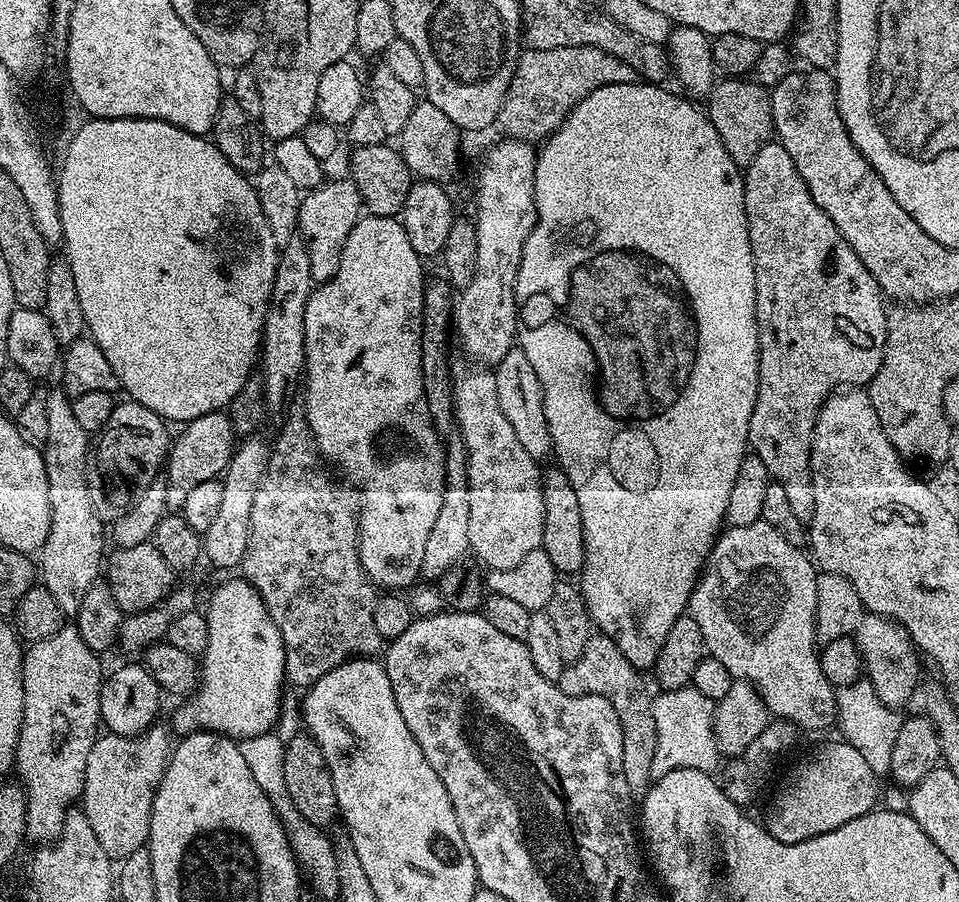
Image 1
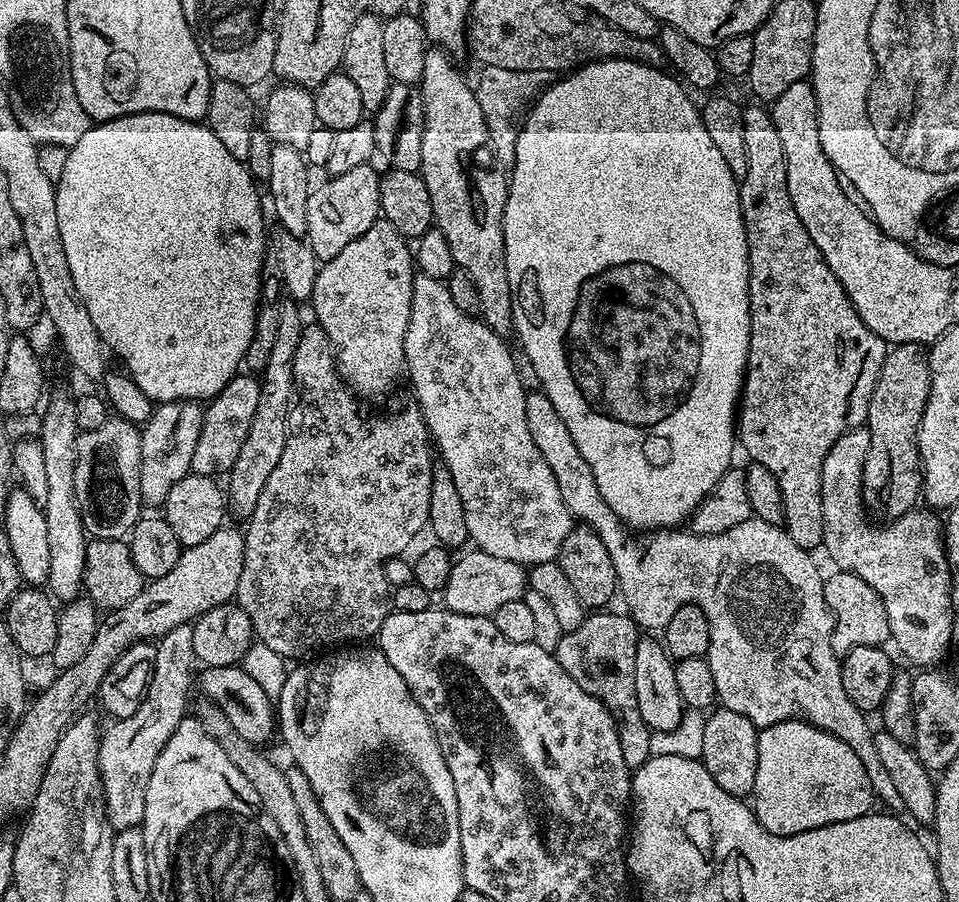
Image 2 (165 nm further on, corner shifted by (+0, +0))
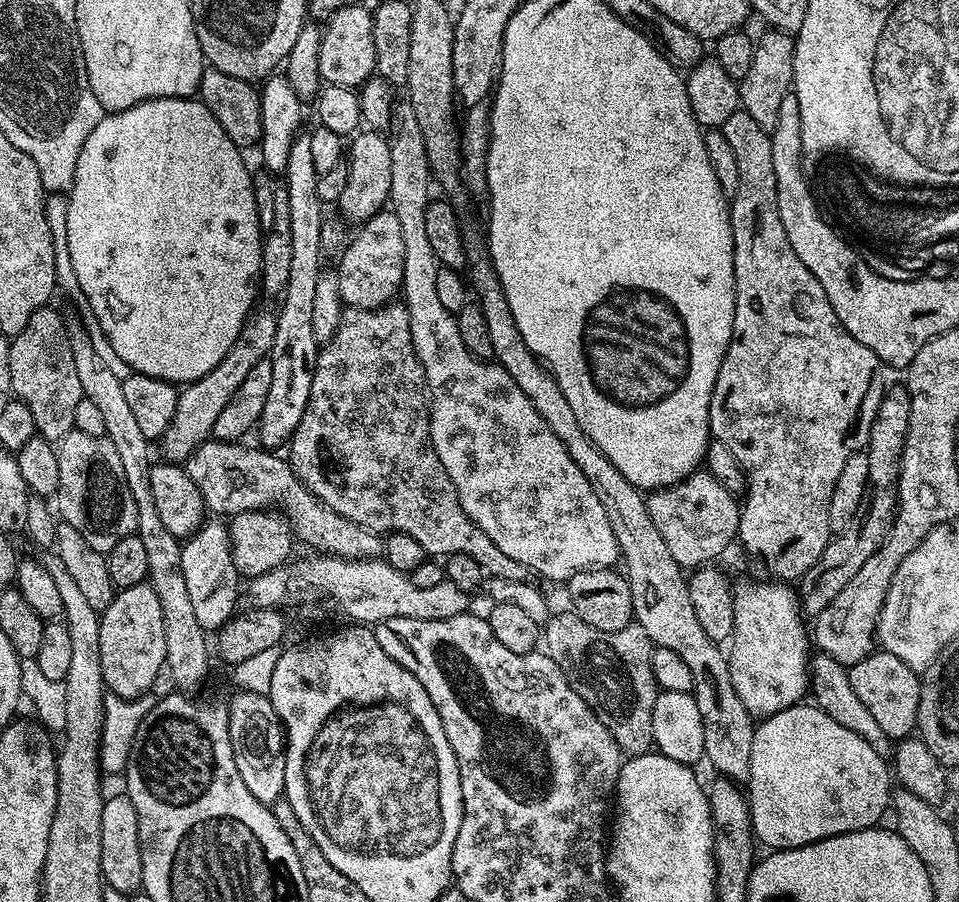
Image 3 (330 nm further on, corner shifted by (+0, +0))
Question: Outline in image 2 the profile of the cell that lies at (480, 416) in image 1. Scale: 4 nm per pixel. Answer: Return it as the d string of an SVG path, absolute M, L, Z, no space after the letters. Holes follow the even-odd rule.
M423 274L412 277L412 309L410 310L410 322L404 339L404 362L406 376L412 379L412 388L416 391L415 403L420 413L424 415L424 424L428 427L431 443L438 449L439 459L450 470L454 478L454 486L458 486L458 494L464 503L466 510L466 530L469 541L479 551L486 554L494 554L494 558L506 558L510 562L518 562L525 566L541 564L556 560L560 555L562 542L566 542L566 534L574 527L574 518L568 512L568 507L562 502L562 493L558 490L558 482L554 480L554 473L546 464L546 458L542 458L541 451L534 444L534 438L530 434L530 426L526 422L526 387L520 381L520 372L516 369L516 360L512 352L507 348L505 337L494 334L483 319L467 316L454 306L454 298L450 298L450 290L447 283L435 280Z

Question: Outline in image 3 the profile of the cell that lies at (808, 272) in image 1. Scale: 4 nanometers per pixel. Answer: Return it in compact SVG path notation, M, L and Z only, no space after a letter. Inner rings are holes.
M746 111L730 114L719 129L726 134L726 142L730 142L734 150L734 159L738 162L738 194L730 197L730 222L734 234L734 278L736 293L734 294L734 326L732 337L728 343L726 354L722 358L722 366L718 370L718 378L714 382L714 394L710 398L709 433L718 442L730 449L730 454L738 458L738 466L744 471L746 491L740 506L740 531L738 544L741 544L756 560L764 563L769 577L780 582L796 582L801 576L822 558L822 550L826 550L828 541L833 535L830 526L830 498L834 498L834 485L838 483L838 474L842 474L842 466L846 466L846 458L853 452L864 452L874 418L878 414L880 399L884 397L886 383L884 372L878 354L870 350L870 346L862 346L858 338L854 338L838 322L838 314L834 314L834 306L830 306L830 298L826 298L826 290L822 290L822 282L806 270L806 265L794 254L794 246L790 246L790 238L786 238L786 230L782 226L782 218L778 218L778 186L774 178L774 150L769 129L758 126L754 118Z

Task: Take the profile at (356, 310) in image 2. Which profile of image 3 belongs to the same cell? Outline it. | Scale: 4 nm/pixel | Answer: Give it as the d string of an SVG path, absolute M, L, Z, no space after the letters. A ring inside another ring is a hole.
M390 210L375 212L371 218L359 225L360 233L339 253L340 268L335 269L338 278L338 290L342 294L345 305L350 308L381 308L384 304L393 303L402 288L402 226L398 226L398 218Z

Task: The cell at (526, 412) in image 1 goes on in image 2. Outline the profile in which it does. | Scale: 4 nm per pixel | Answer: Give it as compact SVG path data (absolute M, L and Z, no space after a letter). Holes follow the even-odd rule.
M543 390L535 391L529 391L526 395L526 422L530 426L534 444L553 471L568 512L583 527L594 530L594 534L602 538L602 546L606 546L610 562L614 562L618 592L621 597L624 595L623 607L633 622L641 629L660 630L682 606L699 606L710 626L710 646L706 659L716 679L717 701L723 707L734 710L734 714L742 714L742 718L750 718L757 729L799 718L807 720L815 728L834 734L846 742L850 750L858 754L858 758L862 758L873 797L878 798L879 803L881 800L885 809L903 809L902 794L898 794L898 786L894 786L890 770L886 770L882 758L878 758L874 728L868 725L869 717L858 706L854 706L850 698L846 698L846 690L842 687L840 660L832 648L832 616L828 613L824 597L825 577L820 576L820 568L812 557L815 555L809 549L798 546L798 542L794 542L794 538L790 538L788 531L781 525L755 518L733 526L722 534L709 536L697 536L691 530L660 530L649 535L652 537L643 548L638 541L632 540L633 533L628 525L620 521L610 506L606 506L606 498L602 498L598 482L594 482L590 465L586 463L586 458L582 458L578 446L574 446L574 438L570 438L566 422L558 418L554 402L550 402Z

